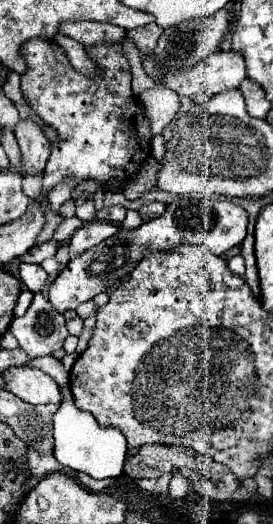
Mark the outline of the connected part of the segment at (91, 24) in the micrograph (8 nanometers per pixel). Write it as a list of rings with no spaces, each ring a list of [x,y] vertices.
[[[67,21],[59,25],[63,35],[73,37],[85,47],[97,43],[121,43],[125,37],[125,29],[111,23],[97,23],[97,21]]]

